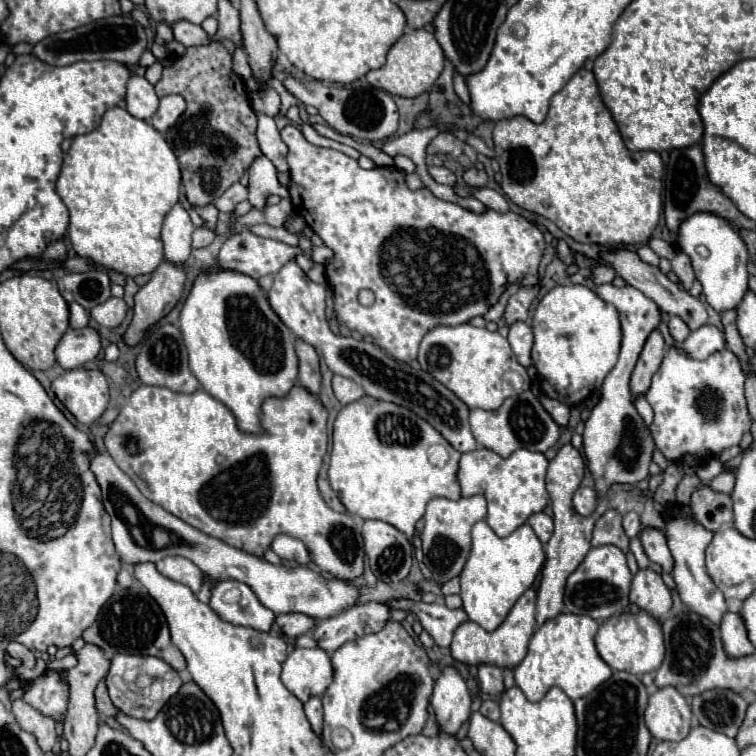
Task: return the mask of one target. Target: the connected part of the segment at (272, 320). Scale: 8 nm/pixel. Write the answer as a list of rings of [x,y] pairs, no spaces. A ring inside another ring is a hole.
[[[216,272],[200,274],[184,302],[180,312],[178,328],[182,332],[188,356],[190,370],[202,384],[202,388],[234,414],[238,428],[248,434],[264,434],[260,424],[262,404],[268,398],[284,398],[298,380],[298,358],[294,352],[296,336],[282,324],[282,320],[272,312],[264,290],[254,278],[248,278],[238,272]]]

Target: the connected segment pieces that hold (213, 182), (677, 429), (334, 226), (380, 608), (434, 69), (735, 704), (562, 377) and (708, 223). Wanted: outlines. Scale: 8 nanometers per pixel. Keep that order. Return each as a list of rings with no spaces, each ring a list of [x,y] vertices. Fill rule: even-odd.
[[[210,42],[208,46],[192,46],[186,50],[184,56],[172,58],[172,64],[164,68],[162,78],[156,84],[156,94],[182,94],[186,100],[186,110],[172,128],[164,134],[166,142],[174,150],[180,170],[182,170],[182,184],[186,188],[186,196],[194,206],[206,206],[214,202],[218,192],[228,190],[240,176],[252,166],[252,162],[262,154],[256,142],[256,114],[248,102],[244,82],[232,72],[232,54],[220,44]]]
[[[670,346],[660,370],[644,394],[654,410],[650,432],[662,454],[678,462],[684,454],[708,460],[724,448],[738,446],[744,432],[750,432],[750,416],[744,402],[744,372],[730,350],[712,354],[706,360],[688,358],[680,348]]]
[[[288,124],[280,134],[282,134],[284,144],[288,146],[288,166],[290,166],[290,188],[288,190],[290,190],[290,198],[292,198],[292,204],[294,204],[294,212],[300,214],[306,220],[306,224],[322,238],[324,246],[328,246],[334,252],[332,260],[326,264],[326,278],[328,278],[328,284],[332,286],[332,292],[334,292],[334,316],[348,330],[356,330],[362,336],[372,336],[376,346],[380,346],[392,358],[396,358],[400,362],[412,362],[418,354],[420,340],[432,328],[436,328],[436,326],[458,326],[458,324],[468,322],[474,316],[484,316],[488,312],[488,308],[498,302],[498,298],[500,298],[500,294],[504,292],[506,286],[513,283],[532,286],[532,284],[538,282],[538,262],[544,254],[544,236],[536,226],[532,226],[520,214],[516,214],[516,212],[500,214],[500,212],[494,212],[494,210],[484,210],[482,214],[474,214],[474,212],[470,212],[470,210],[466,210],[466,208],[462,208],[454,202],[446,202],[446,200],[436,198],[428,188],[410,190],[406,186],[406,174],[398,168],[386,166],[386,168],[362,170],[354,158],[348,158],[346,154],[336,152],[332,148],[320,148],[320,146],[310,144],[302,136],[302,132],[292,124]],[[364,288],[372,290],[374,296],[376,296],[376,302],[372,306],[362,306],[358,302],[358,292],[364,290]]]
[[[382,602],[356,604],[334,618],[318,620],[312,630],[312,638],[316,640],[318,648],[332,654],[344,642],[382,630],[388,620],[390,620],[390,608],[386,604]]]
[[[408,30],[388,52],[388,62],[366,74],[366,80],[380,88],[386,90],[394,96],[406,96],[406,98],[414,98],[420,96],[422,92],[428,92],[432,88],[432,84],[436,82],[436,78],[440,76],[444,68],[444,52],[436,40],[436,36],[428,30]]]
[[[716,688],[694,696],[690,708],[702,726],[734,738],[744,720],[748,704],[740,694]]]
[[[568,284],[552,288],[536,306],[532,330],[534,366],[552,384],[558,400],[568,406],[584,402],[594,388],[600,388],[618,360],[622,336],[618,310],[586,286]]]
[[[696,212],[680,224],[676,244],[690,258],[696,280],[702,284],[702,294],[714,310],[732,310],[742,302],[748,292],[748,250],[742,236],[728,220],[710,212]]]

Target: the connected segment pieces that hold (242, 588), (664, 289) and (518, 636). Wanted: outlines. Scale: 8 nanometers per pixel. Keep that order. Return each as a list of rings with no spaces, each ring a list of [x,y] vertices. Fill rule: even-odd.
[[[224,580],[218,582],[216,588],[212,590],[212,598],[210,598],[210,606],[214,608],[214,612],[218,612],[218,616],[222,620],[228,620],[232,624],[240,624],[240,626],[250,626],[262,632],[270,632],[272,624],[274,624],[274,612],[264,608],[256,594],[242,582],[234,582],[234,580]],[[236,588],[240,592],[240,598],[236,602],[224,602],[222,596],[226,590]]]
[[[618,250],[618,252],[604,254],[602,258],[616,270],[616,274],[618,274],[620,278],[624,278],[630,286],[638,288],[638,290],[640,290],[644,296],[648,296],[650,300],[654,300],[654,302],[658,304],[658,308],[660,308],[664,314],[682,318],[682,320],[688,324],[690,330],[696,330],[696,328],[700,328],[700,326],[706,324],[706,318],[708,318],[706,306],[704,306],[698,298],[694,298],[692,294],[688,294],[684,288],[680,288],[680,286],[676,286],[674,282],[670,282],[670,280],[666,278],[666,274],[660,272],[660,268],[650,266],[650,264],[644,264],[644,262],[638,258],[638,254],[634,254],[634,252],[630,252],[630,250]]]
[[[528,588],[520,596],[520,600],[514,604],[510,614],[506,616],[506,620],[494,632],[486,632],[476,622],[464,622],[454,632],[454,640],[450,644],[454,660],[466,662],[466,664],[472,664],[472,666],[478,666],[478,664],[494,664],[494,666],[500,666],[500,668],[518,666],[528,652],[528,642],[530,642],[532,634],[538,628],[538,624],[534,620],[534,610],[536,610],[536,590]]]

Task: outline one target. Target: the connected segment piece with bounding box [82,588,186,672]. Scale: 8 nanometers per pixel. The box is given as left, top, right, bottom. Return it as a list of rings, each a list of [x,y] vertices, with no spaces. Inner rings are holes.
[[[118,588],[112,594],[112,598],[102,606],[98,620],[82,634],[82,638],[88,644],[100,646],[108,658],[114,656],[114,650],[120,654],[144,654],[144,656],[150,654],[150,656],[162,658],[178,672],[186,668],[186,660],[182,652],[170,642],[168,624],[166,624],[162,610],[152,598],[146,596],[144,590],[128,590],[128,588],[120,590]]]

